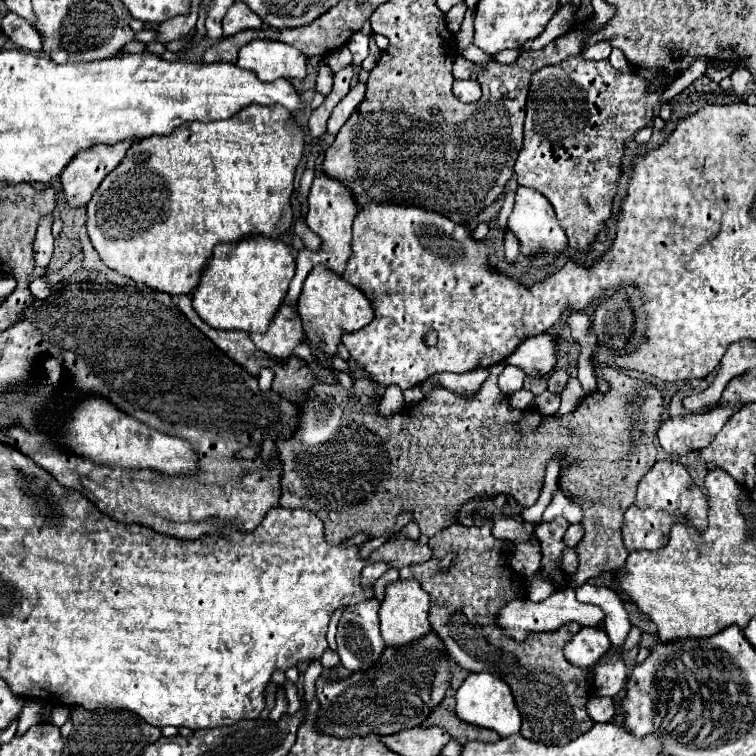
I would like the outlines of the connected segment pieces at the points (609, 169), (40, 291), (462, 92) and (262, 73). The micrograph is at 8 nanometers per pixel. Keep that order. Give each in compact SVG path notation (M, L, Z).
M582 54L562 64L540 68L532 78L526 104L524 146L514 164L514 172L520 186L534 188L550 200L572 248L586 250L610 216L624 142L652 120L658 102L658 94L644 96L646 86L648 82L640 80L636 74L622 74L614 70L608 60L584 60Z
M36 278L36 280L32 280L30 282L30 290L32 290L32 294L36 296L36 298L48 298L50 294L52 294L52 286L48 286L46 284L46 280L42 280L42 278Z
M454 80L454 96L464 104L476 102L482 96L480 84L476 80Z
M252 40L240 48L240 68L252 70L262 82L274 82L276 78L304 78L306 56L290 44L278 40Z

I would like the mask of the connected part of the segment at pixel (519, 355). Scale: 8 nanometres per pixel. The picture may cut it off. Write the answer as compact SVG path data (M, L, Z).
M548 332L532 336L524 340L506 360L504 364L512 364L526 372L530 378L542 378L552 372L556 356L554 356L554 340Z

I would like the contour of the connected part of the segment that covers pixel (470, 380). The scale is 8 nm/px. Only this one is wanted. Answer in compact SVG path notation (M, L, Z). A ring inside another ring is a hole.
M472 370L472 372L462 372L460 374L443 372L437 373L428 378L421 385L421 390L425 397L431 392L435 386L442 385L456 394L474 394L480 384L488 378L488 370Z

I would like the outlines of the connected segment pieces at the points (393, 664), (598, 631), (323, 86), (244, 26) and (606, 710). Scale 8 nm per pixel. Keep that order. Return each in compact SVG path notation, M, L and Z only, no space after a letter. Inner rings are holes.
M432 630L424 638L406 646L386 646L380 660L368 670L358 670L348 678L320 676L316 682L316 698L320 702L316 714L316 730L322 734L346 738L366 734L396 734L406 728L420 726L450 690L450 658L442 638Z
M580 628L580 632L566 642L564 656L570 664L588 668L600 660L610 648L610 638L602 628Z
M326 56L318 62L320 70L318 70L318 82L316 82L316 90L322 92L324 96L328 96L328 92L332 90L332 70L326 64Z
M234 2L232 8L224 16L224 36L242 32L242 30L258 30L262 26L262 18L254 14L246 4Z
M592 694L588 698L586 712L594 722L610 722L614 712L616 712L616 704L612 698L602 698L598 694Z

